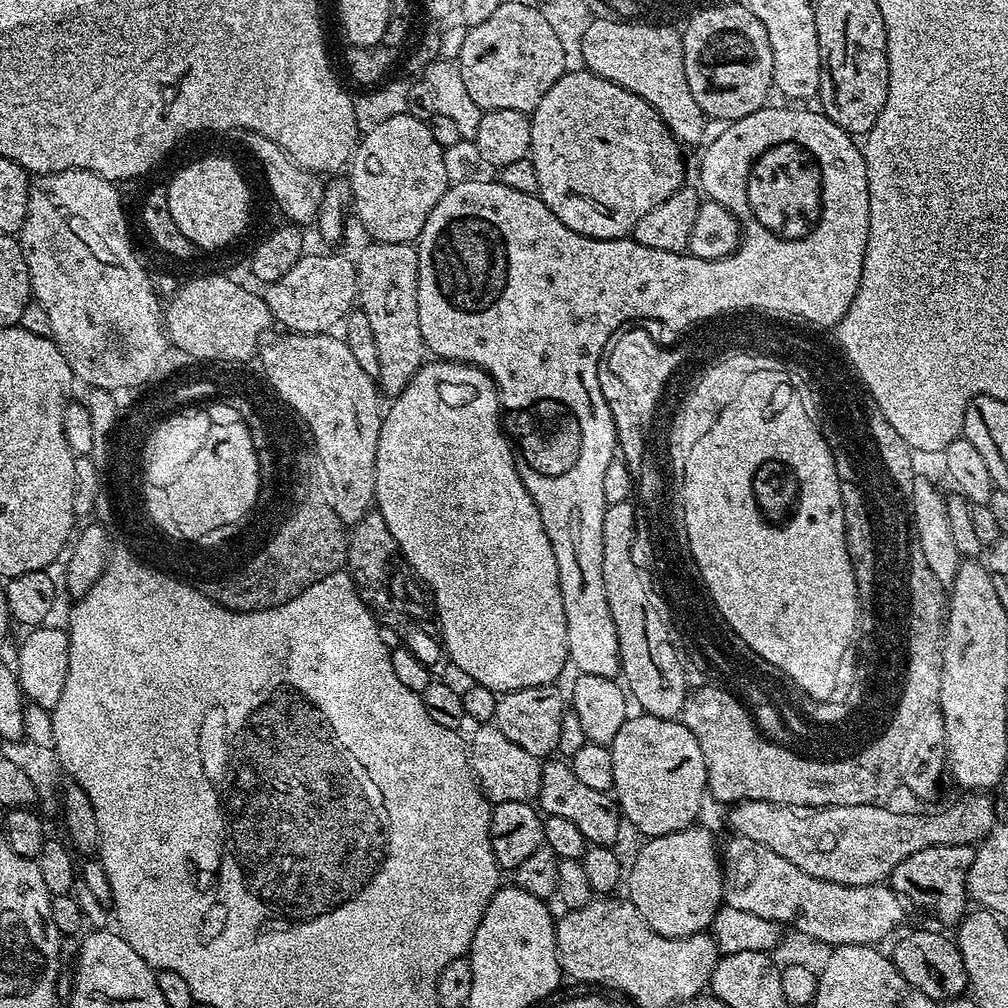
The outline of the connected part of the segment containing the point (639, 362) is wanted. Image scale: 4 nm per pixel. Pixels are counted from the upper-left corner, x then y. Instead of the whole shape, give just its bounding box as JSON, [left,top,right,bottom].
[598,322,672,464]

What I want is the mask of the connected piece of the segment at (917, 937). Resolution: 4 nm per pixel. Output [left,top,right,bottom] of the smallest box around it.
[890,928,969,1002]

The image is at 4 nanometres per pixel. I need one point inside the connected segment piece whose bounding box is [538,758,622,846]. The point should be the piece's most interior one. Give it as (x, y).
(562, 794)

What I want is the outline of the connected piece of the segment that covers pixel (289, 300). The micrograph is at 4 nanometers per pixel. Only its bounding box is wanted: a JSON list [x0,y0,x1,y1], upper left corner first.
[262,254,357,333]

